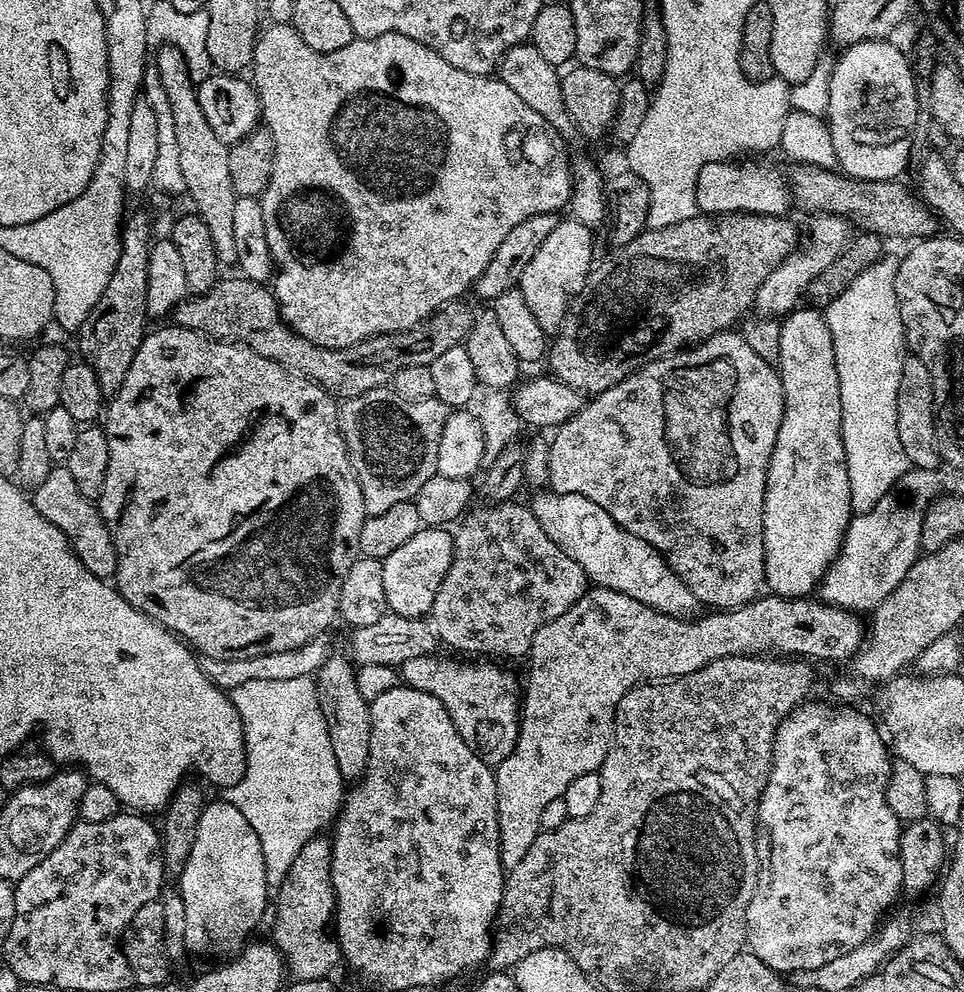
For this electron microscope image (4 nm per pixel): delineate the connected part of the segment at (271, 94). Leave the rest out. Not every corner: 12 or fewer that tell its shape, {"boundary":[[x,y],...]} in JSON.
{"boundary":[[256,37],[280,314],[345,348],[461,299],[516,192],[495,75]]}

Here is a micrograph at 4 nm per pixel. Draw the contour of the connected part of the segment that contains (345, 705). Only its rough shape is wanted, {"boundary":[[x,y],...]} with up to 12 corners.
{"boundary":[[347,655],[315,672],[318,706],[345,781],[370,758],[370,701]]}

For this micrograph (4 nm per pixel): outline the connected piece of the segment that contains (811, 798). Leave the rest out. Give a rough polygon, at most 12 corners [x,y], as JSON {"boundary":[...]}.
{"boundary":[[852,706],[780,721],[746,948],[869,940],[904,886],[893,757]]}

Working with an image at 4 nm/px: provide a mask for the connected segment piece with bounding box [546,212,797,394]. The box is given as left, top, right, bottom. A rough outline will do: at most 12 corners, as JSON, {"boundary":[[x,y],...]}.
{"boundary":[[697,214],[595,265],[546,353],[581,394],[739,325],[784,216]]}

